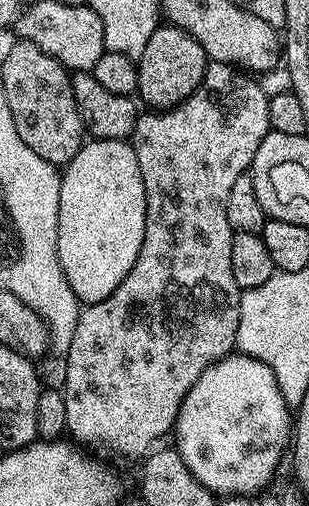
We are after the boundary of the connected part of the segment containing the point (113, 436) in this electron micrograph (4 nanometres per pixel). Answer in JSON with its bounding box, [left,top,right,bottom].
[61,61,271,460]

